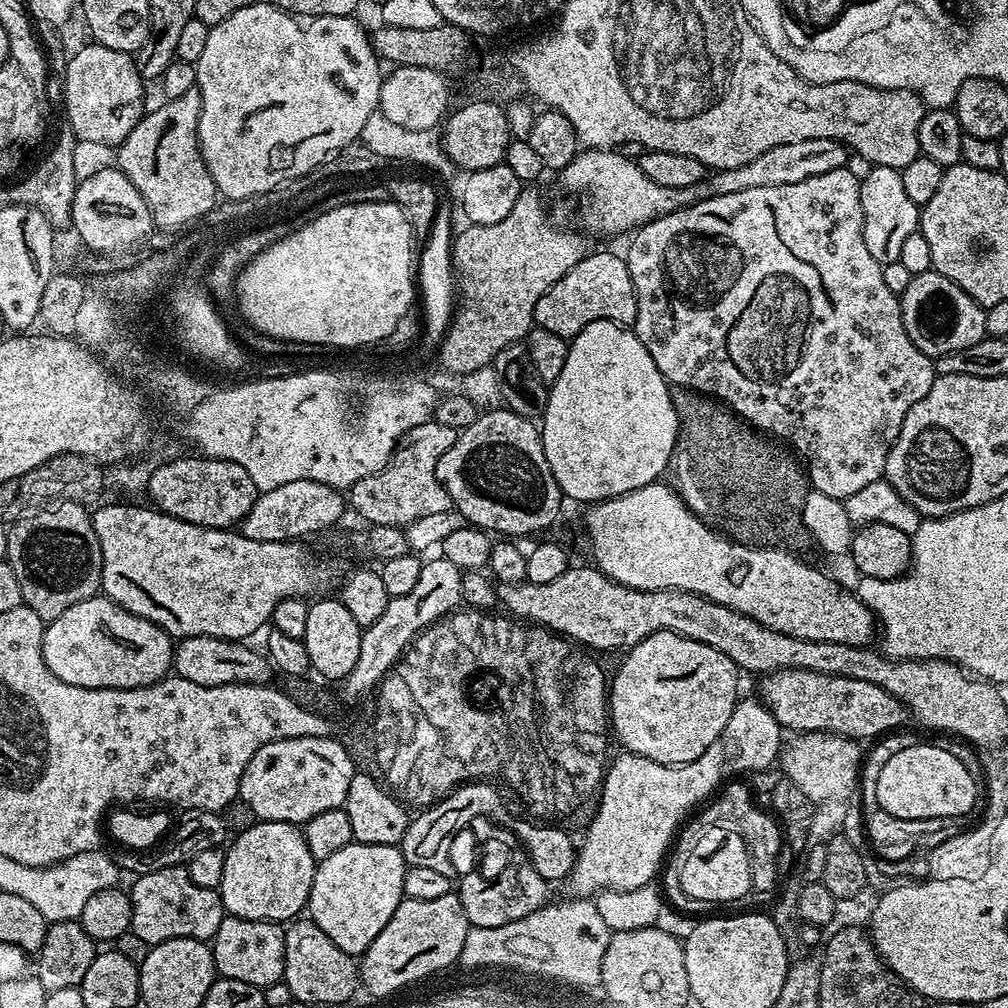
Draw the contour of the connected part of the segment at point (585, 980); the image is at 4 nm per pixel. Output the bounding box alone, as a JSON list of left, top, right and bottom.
[459,902,610,989]

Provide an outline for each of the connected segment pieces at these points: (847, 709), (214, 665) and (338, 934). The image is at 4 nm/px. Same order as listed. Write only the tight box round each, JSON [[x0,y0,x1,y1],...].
[[759,668,906,742],[172,636,274,686],[307,844,405,957]]

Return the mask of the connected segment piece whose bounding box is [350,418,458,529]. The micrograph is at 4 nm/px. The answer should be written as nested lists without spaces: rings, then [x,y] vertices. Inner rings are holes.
[[[434,418],[424,425],[415,426],[401,437],[384,469],[354,482],[350,489],[351,511],[353,508],[362,519],[369,520],[369,525],[385,524],[399,529],[418,518],[426,518],[426,514],[449,511],[452,500],[436,477],[436,467],[442,454],[454,446],[457,435],[454,430],[450,430],[450,426],[439,424]]]

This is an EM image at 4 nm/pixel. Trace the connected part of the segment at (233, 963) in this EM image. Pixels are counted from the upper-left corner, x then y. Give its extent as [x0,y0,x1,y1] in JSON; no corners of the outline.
[210,915,284,989]

